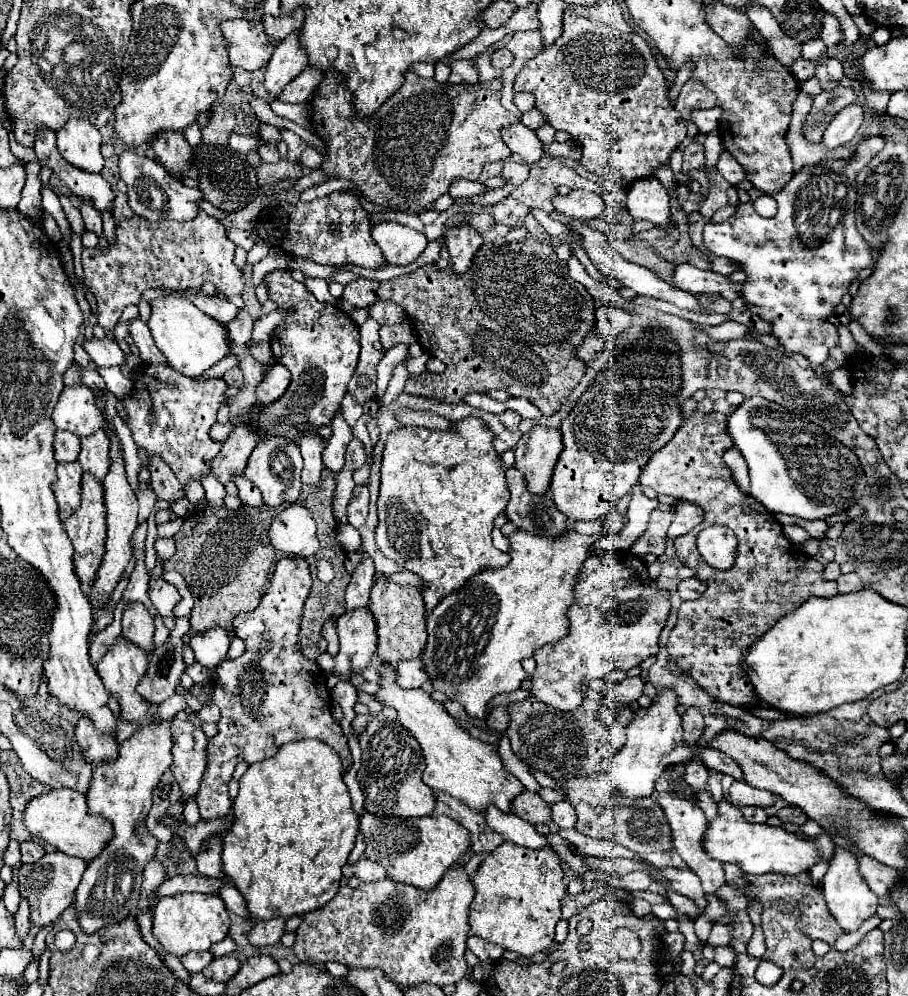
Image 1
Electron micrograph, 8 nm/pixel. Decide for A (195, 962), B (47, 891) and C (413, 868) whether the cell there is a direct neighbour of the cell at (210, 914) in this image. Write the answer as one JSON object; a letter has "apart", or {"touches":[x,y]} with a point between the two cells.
{"A":{"touches":[194,951]},"B":"apart","C":"apart"}

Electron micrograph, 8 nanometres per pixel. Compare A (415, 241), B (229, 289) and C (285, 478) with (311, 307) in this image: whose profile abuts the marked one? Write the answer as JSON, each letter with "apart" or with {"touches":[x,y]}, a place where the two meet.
{"A":"apart","B":"apart","C":{"touches":[282,437]}}

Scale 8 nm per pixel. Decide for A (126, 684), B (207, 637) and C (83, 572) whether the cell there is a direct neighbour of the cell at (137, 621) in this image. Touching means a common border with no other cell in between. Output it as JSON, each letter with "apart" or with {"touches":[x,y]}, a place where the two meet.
{"A":{"touches":[136,645]},"B":"apart","C":"apart"}

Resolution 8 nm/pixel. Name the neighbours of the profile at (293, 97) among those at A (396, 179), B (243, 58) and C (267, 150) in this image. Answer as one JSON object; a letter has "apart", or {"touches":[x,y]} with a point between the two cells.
{"A":{"touches":[316,88]},"B":"apart","C":"apart"}

